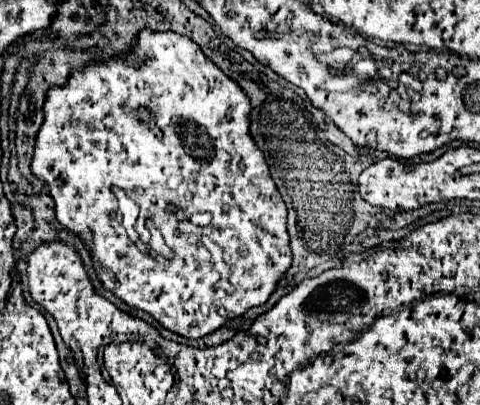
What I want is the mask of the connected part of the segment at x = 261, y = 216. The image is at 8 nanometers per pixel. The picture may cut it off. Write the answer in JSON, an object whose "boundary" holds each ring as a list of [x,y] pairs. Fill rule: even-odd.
{"boundary":[[[141,31],[137,47],[131,53],[121,55],[121,59],[91,63],[83,71],[73,71],[63,89],[57,87],[49,91],[43,111],[45,123],[37,135],[33,173],[47,181],[59,223],[89,243],[97,275],[109,291],[127,305],[153,315],[165,329],[187,339],[205,337],[219,329],[227,319],[241,317],[247,309],[263,305],[269,299],[293,259],[287,235],[287,207],[269,175],[265,157],[251,139],[249,97],[213,61],[205,59],[191,39],[173,35],[171,31]],[[113,187],[123,189],[127,197],[139,203],[139,239],[143,245],[149,243],[149,233],[147,227],[141,227],[141,218],[151,219],[155,225],[167,224],[169,209],[181,209],[185,213],[203,211],[203,218],[213,218],[208,226],[213,231],[203,235],[209,235],[223,249],[223,261],[231,267],[227,281],[233,291],[227,299],[217,299],[217,303],[211,303],[213,297],[195,299],[195,283],[181,285],[181,279],[171,277],[171,271],[178,271],[170,268],[171,259],[143,253],[127,237],[125,227],[121,227],[115,211],[109,207],[111,202],[114,205],[116,202],[113,201]],[[72,202],[86,212],[83,219],[71,219],[69,204]]]}

